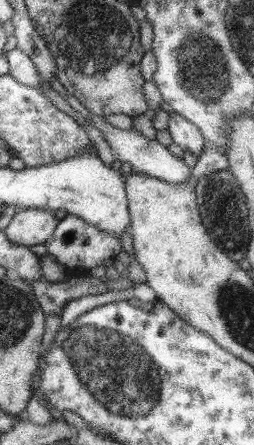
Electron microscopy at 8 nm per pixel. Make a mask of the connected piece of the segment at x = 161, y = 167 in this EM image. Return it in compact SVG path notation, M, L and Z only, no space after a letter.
M97 115L89 116L88 122L93 128L99 128L101 130L103 138L109 142L109 146L111 146L115 157L122 163L127 162L127 164L131 164L132 170L137 170L137 172L141 172L141 174L147 176L159 178L159 180L163 180L169 184L187 182L191 178L191 168L183 162L183 159L173 156L169 152L169 149L163 146L157 139L149 140L133 129L122 130L113 127L103 117Z

